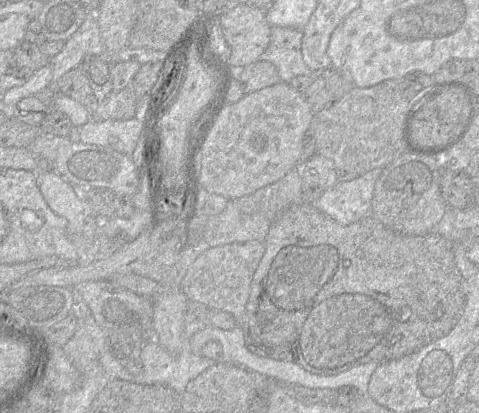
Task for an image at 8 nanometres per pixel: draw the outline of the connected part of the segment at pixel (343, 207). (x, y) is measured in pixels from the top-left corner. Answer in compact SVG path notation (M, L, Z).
M375 168L350 181L338 182L310 204L339 224L355 223L371 215L373 190L382 171Z

